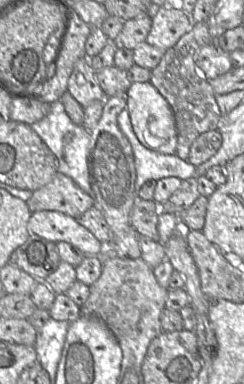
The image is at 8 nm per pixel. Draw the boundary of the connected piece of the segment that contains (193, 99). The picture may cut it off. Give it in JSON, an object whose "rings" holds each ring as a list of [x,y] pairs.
{"rings":[[[206,22],[194,23],[193,28],[184,34],[177,43],[164,52],[159,64],[151,70],[150,83],[159,91],[170,105],[176,123],[177,148],[176,155],[182,160],[188,160],[190,147],[195,139],[208,131],[216,130],[223,114],[216,102],[211,83],[196,68],[195,54],[204,46],[214,43]]]}

